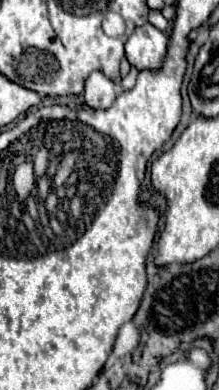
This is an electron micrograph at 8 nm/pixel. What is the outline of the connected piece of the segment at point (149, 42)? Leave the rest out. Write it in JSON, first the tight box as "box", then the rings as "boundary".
{"box":[125,24,167,70],"boundary":[[[151,24],[137,28],[125,42],[125,56],[133,68],[159,70],[167,54],[167,36]]]}

